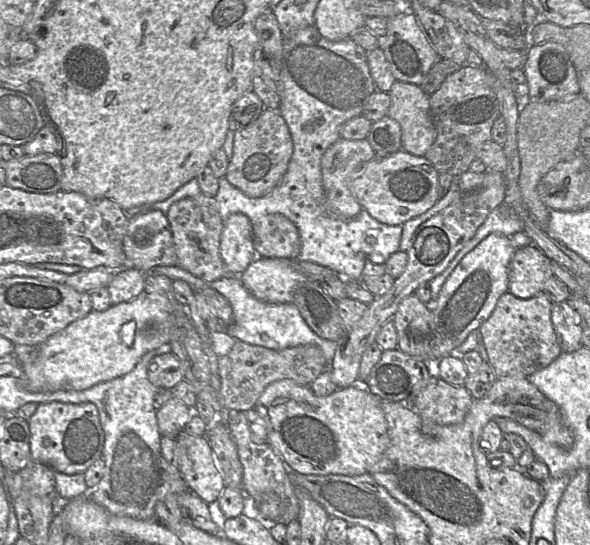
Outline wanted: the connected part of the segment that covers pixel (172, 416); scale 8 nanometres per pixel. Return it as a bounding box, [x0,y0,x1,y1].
[156,395,192,438]

